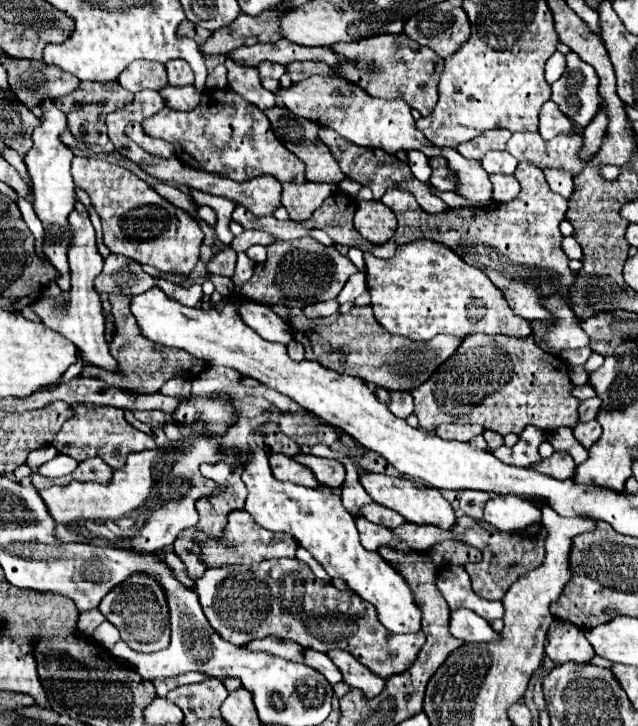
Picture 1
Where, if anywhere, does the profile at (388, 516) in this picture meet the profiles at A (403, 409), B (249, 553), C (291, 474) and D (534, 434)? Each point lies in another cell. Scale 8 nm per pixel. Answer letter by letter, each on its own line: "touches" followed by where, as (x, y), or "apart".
A: apart
B: apart
C: apart
D: apart

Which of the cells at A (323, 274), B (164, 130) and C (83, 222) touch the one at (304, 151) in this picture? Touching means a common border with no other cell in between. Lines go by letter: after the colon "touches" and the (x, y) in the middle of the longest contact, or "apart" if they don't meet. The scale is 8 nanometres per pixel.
A: apart
B: touches (285, 146)
C: apart

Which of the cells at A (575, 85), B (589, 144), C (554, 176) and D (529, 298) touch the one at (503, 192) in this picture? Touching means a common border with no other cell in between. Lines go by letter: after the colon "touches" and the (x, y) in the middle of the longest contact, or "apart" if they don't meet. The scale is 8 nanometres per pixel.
A: apart
B: apart
C: apart
D: touches (513, 197)

